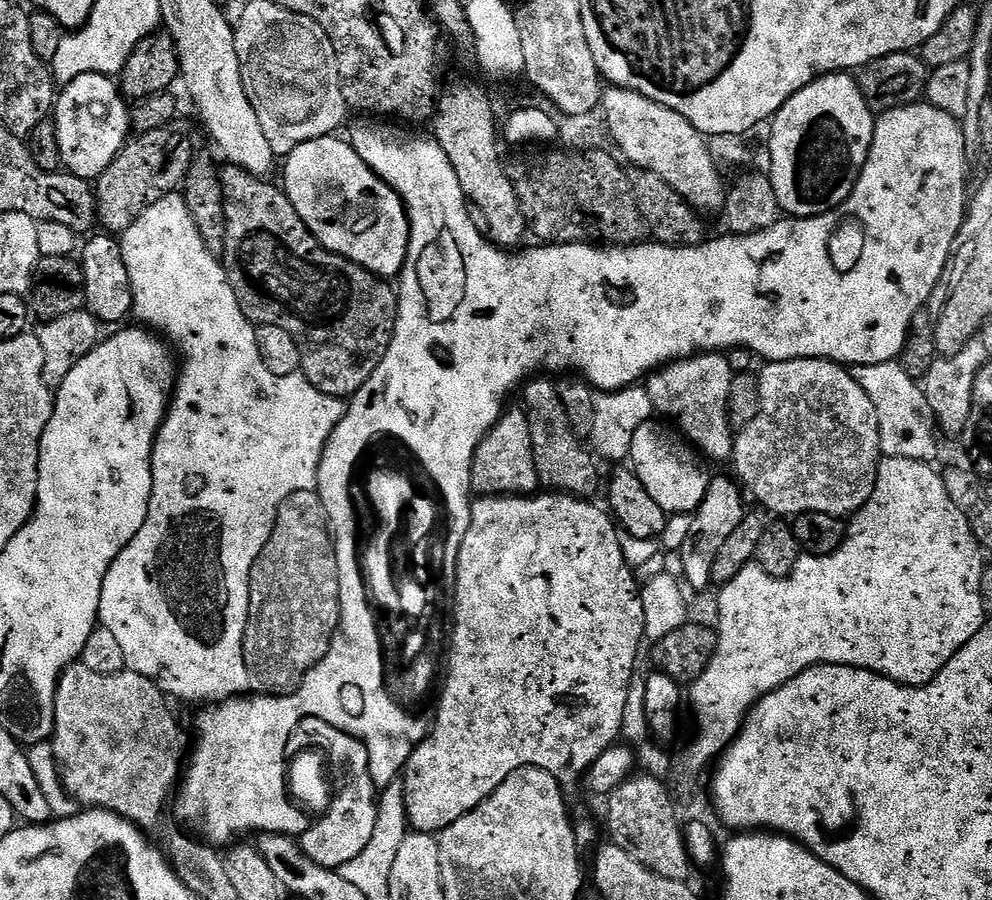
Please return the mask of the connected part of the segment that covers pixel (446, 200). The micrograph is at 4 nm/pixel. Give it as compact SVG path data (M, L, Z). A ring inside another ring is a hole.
M917 102L910 106L902 106L898 110L881 112L876 116L876 129L870 146L870 154L866 158L866 166L862 170L850 198L832 212L821 216L781 218L774 226L761 232L755 232L750 236L724 234L721 240L708 238L703 244L697 244L694 248L671 248L670 245L659 242L651 242L652 244L641 242L631 246L545 243L543 246L536 246L540 248L530 249L529 252L524 252L525 250L511 252L493 244L482 231L481 225L477 223L470 211L470 201L464 195L462 182L458 180L454 166L450 166L450 158L446 154L446 150L442 150L442 146L435 138L431 135L415 136L414 133L407 132L407 130L412 131L407 127L397 126L395 123L385 122L380 118L356 119L360 120L353 122L352 129L346 133L347 139L350 141L352 149L362 158L362 162L366 162L366 166L370 166L370 170L374 170L376 176L382 177L404 199L404 209L408 211L410 242L408 243L408 257L398 277L400 309L396 315L396 329L392 335L390 350L386 350L386 358L382 358L378 370L374 370L374 374L368 379L366 386L362 386L362 390L358 390L356 395L347 401L342 422L336 424L336 428L328 439L328 445L324 447L324 457L320 459L320 469L316 479L316 488L324 503L336 545L336 557L340 571L340 628L332 639L332 645L326 658L322 658L322 662L318 662L318 666L314 666L314 670L310 670L306 674L304 684L292 695L261 696L252 694L247 698L233 698L216 702L205 707L208 709L197 718L196 732L200 737L196 740L196 749L193 752L191 749L190 755L187 757L186 767L183 769L182 779L178 785L178 800L180 796L182 815L189 816L192 820L201 820L204 823L205 837L203 836L203 839L212 846L228 843L231 845L233 843L233 841L231 842L232 836L244 836L247 832L299 838L308 828L310 819L301 815L300 812L291 811L295 806L283 799L280 785L280 768L285 763L286 740L290 738L290 734L294 733L297 724L308 715L311 714L324 722L339 725L340 728L347 729L348 733L354 734L362 741L370 754L370 774L374 778L377 789L380 790L394 782L396 777L399 777L404 769L409 767L414 750L432 731L434 713L438 707L436 699L442 691L442 669L446 664L442 653L445 651L446 641L452 631L453 621L451 619L436 620L432 608L428 604L420 604L416 609L411 609L410 615L416 624L416 628L412 628L412 644L416 644L416 672L397 672L400 676L412 676L412 680L388 680L388 696L384 696L384 684L380 684L380 644L376 644L376 623L380 621L381 617L376 612L375 606L372 605L372 592L364 585L364 576L370 583L380 584L380 588L388 600L398 599L400 592L412 596L415 592L420 592L422 586L418 582L406 582L402 586L400 585L400 576L396 576L396 572L400 572L400 568L396 568L396 536L388 536L388 528L384 528L384 536L380 536L380 528L376 528L376 516L380 516L380 512L376 512L376 463L371 459L365 459L366 453L374 442L381 438L391 438L393 441L416 448L416 452L420 452L420 456L424 456L424 464L428 464L428 468L432 468L432 476L436 476L436 480L440 480L440 488L444 488L444 496L448 496L448 508L452 508L452 520L456 520L456 524L452 524L450 548L445 548L443 554L445 585L455 585L455 561L458 558L458 550L462 546L462 538L466 536L469 516L472 513L474 456L488 431L504 415L506 411L504 399L516 387L517 391L525 381L540 373L568 372L564 374L579 374L592 385L593 389L600 392L621 392L623 388L639 385L645 377L663 368L666 364L674 364L677 360L687 360L689 356L706 352L724 354L733 348L748 348L764 362L831 360L833 364L855 366L857 364L881 364L896 360L904 348L906 334L910 330L910 322L914 318L914 314L922 311L925 305L931 301L932 293L936 290L936 283L942 278L942 270L946 266L948 255L952 253L956 235L960 232L966 211L966 201L970 196L969 189L964 189L964 179L968 176L970 157L964 152L964 129L961 121L955 120L953 116L938 110L930 103ZM356 532L360 535L360 564L356 561ZM396 696L400 696L400 700L404 700L404 704L392 704L392 700L396 700Z

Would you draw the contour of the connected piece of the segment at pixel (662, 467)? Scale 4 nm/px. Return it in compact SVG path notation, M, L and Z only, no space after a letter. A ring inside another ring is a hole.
M656 423L638 426L632 443L631 471L635 472L642 486L646 486L646 494L650 494L664 512L695 513L708 489L709 473L704 473L701 457L679 431L673 430L667 423Z

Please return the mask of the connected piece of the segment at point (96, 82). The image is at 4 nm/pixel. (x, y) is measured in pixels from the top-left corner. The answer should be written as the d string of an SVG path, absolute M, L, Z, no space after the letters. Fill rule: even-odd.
M82 74L63 85L54 105L54 119L64 168L89 182L99 180L130 139L130 108L110 76Z

